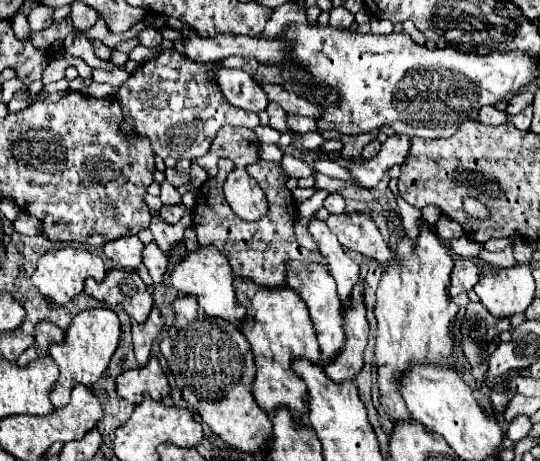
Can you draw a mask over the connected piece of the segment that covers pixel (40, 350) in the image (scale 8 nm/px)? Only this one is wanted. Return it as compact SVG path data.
M48 321L40 323L36 327L36 343L34 343L34 347L18 357L18 365L26 367L28 363L38 359L40 355L48 355L48 347L52 343L62 343L62 341L64 341L64 331L62 329L58 329L54 323L48 323Z

